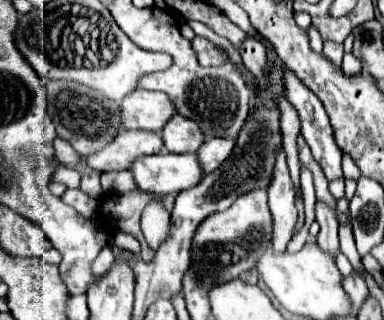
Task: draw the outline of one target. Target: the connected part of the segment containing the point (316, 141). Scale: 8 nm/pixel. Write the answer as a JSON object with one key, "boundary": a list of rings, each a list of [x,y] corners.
{"boundary":[[[284,69],[284,83],[286,83],[286,99],[298,109],[300,113],[300,121],[302,121],[302,137],[306,139],[306,143],[310,145],[312,149],[312,155],[314,159],[320,163],[320,167],[324,169],[324,175],[328,177],[328,181],[336,179],[336,177],[342,177],[342,165],[340,165],[340,159],[342,159],[342,151],[338,149],[336,141],[334,141],[334,133],[330,129],[330,121],[328,121],[328,115],[322,107],[322,103],[318,101],[318,97],[306,87],[302,85],[288,69]]]}

